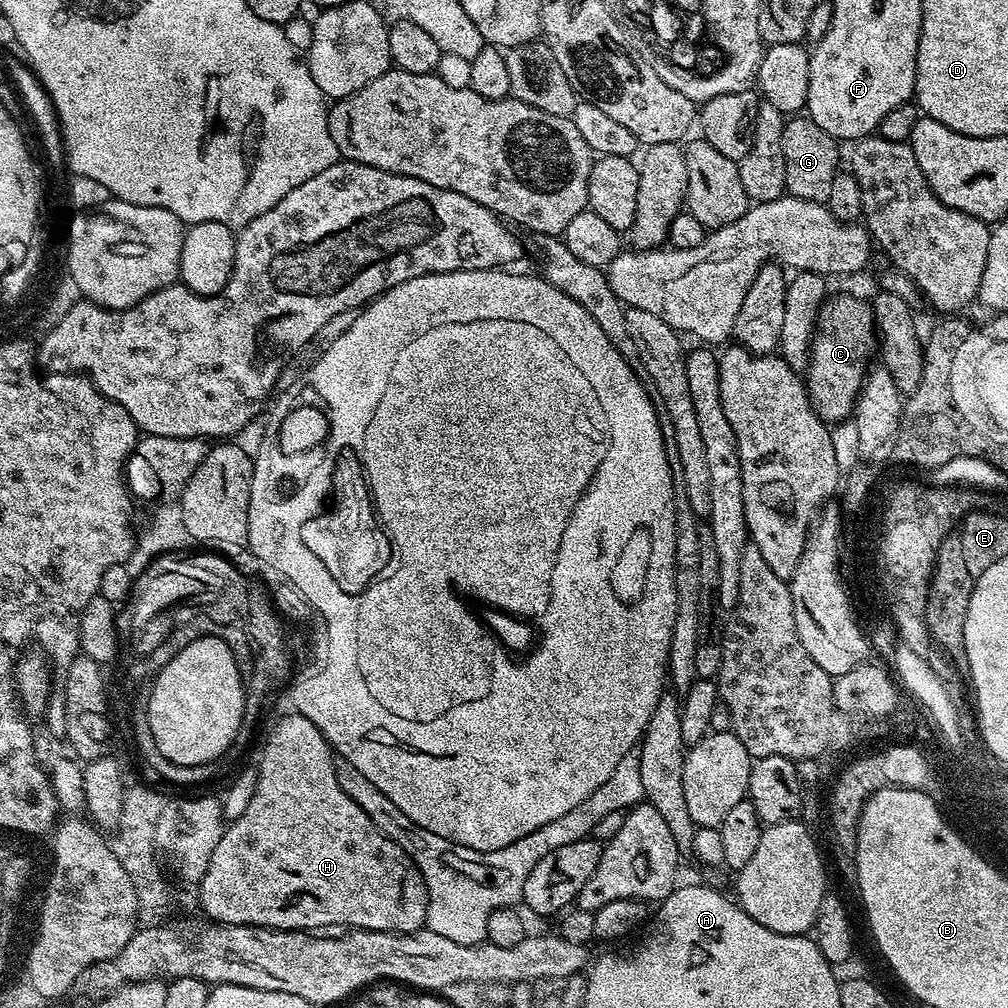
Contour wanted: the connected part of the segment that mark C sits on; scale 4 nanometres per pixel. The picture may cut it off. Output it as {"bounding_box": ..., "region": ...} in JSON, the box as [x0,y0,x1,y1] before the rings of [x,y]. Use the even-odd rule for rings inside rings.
{"bounding_box":[806,296,878,422],"region":[[[836,296],[825,299],[822,307],[822,323],[818,328],[818,335],[811,345],[810,359],[806,365],[806,383],[808,397],[812,400],[812,407],[817,415],[825,422],[844,422],[853,415],[856,400],[859,398],[860,388],[870,368],[868,359],[873,359],[874,349],[878,344],[876,319],[867,299],[859,300],[856,296]]]}

